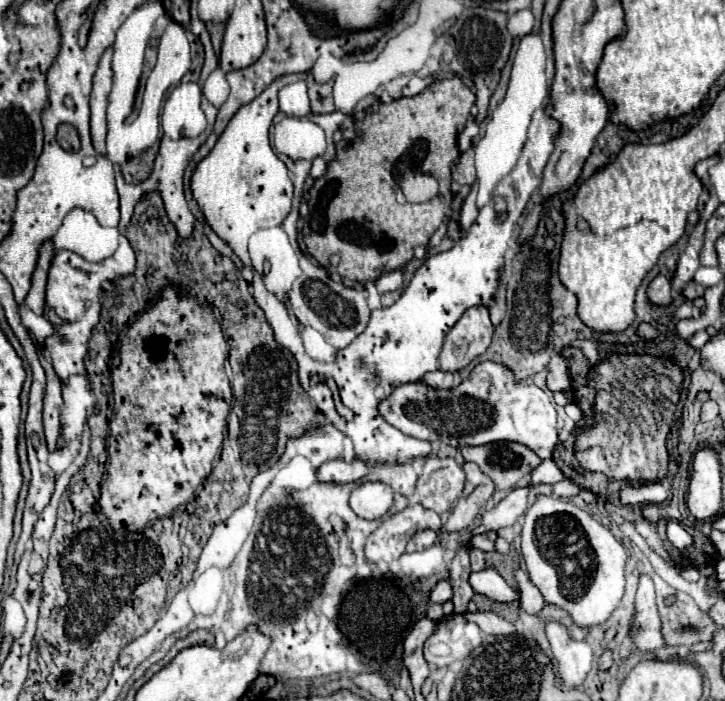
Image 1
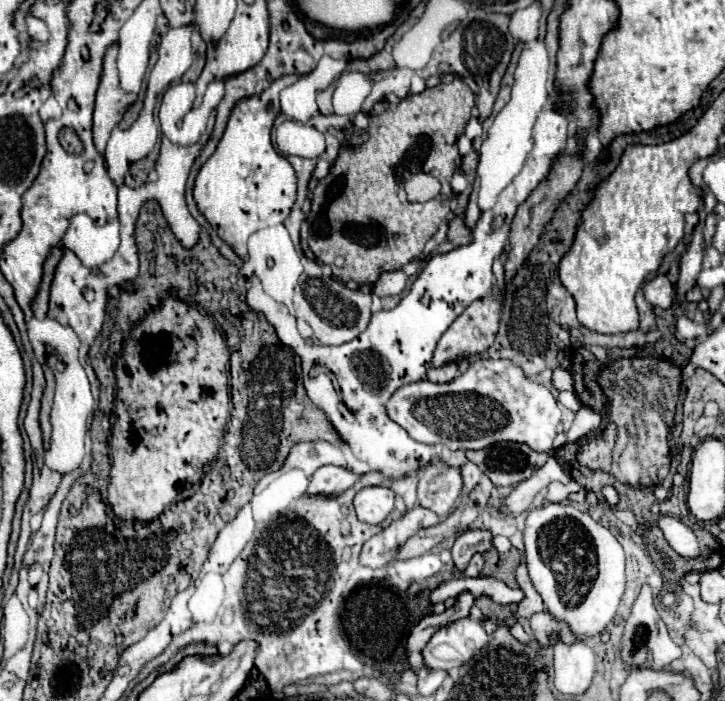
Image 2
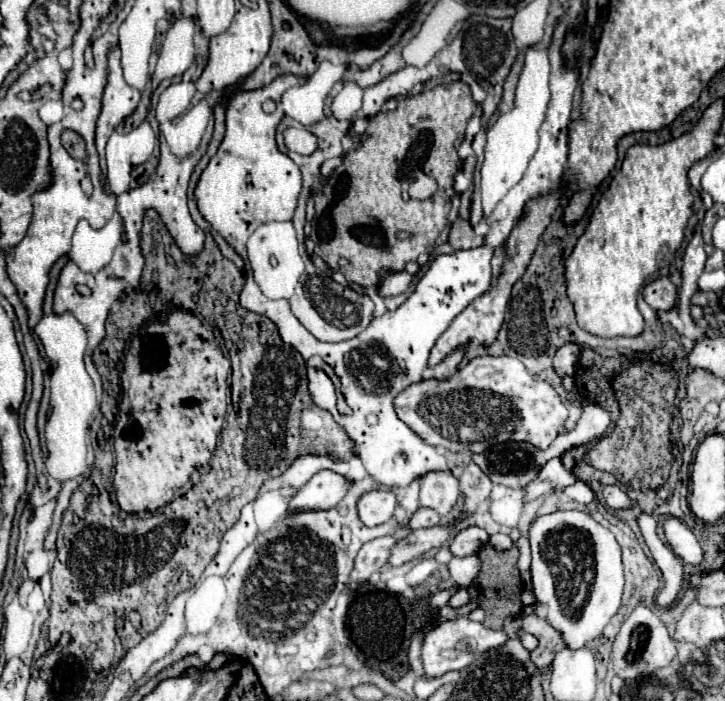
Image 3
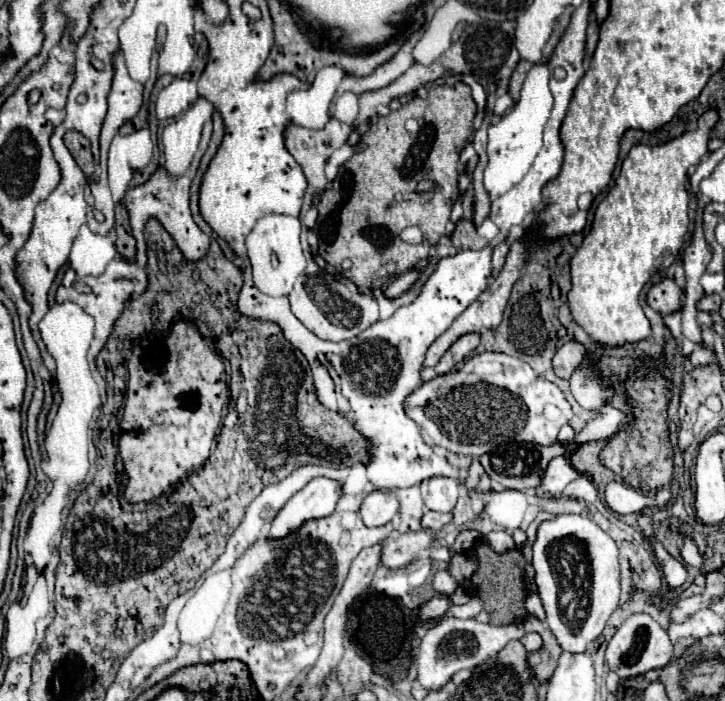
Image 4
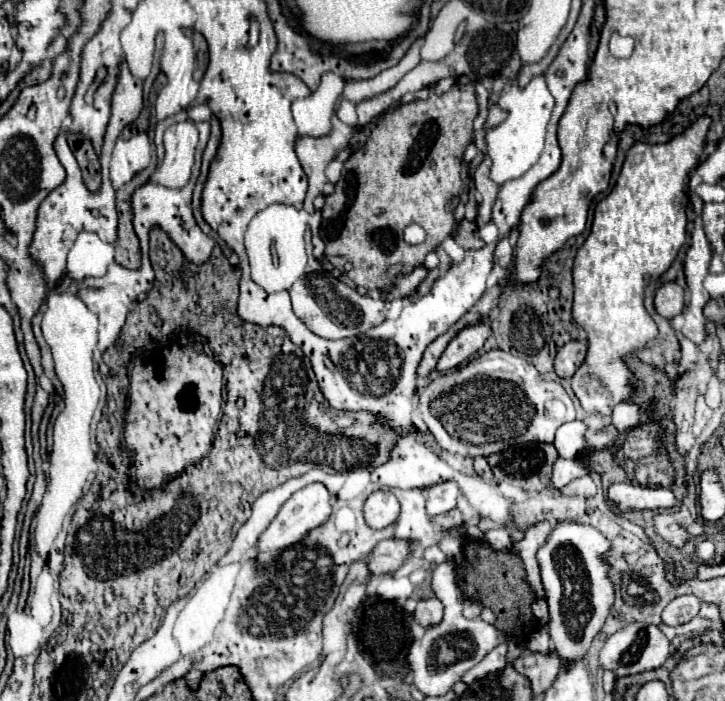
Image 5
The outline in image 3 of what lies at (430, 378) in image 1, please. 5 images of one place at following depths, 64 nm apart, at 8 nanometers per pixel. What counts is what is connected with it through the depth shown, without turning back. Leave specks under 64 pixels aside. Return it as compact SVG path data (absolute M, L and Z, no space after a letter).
M464 344L464 346L458 346L454 352L450 352L450 354L434 368L434 378L438 378L438 380L450 378L450 376L458 370L458 364L460 364L460 360L464 358L466 348L468 348L468 346Z

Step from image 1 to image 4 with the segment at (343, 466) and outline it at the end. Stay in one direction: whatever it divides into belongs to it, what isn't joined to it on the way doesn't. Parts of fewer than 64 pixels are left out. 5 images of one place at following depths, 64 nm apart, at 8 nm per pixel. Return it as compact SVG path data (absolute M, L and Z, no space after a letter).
M314 478L302 490L298 490L278 512L268 532L270 540L282 540L284 536L300 530L308 520L320 520L334 512L342 488L330 478Z

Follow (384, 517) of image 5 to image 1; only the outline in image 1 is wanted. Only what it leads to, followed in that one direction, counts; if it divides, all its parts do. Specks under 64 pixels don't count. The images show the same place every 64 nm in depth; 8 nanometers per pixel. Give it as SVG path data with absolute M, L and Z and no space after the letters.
M364 482L352 492L350 506L364 520L380 520L392 506L392 494L388 484Z

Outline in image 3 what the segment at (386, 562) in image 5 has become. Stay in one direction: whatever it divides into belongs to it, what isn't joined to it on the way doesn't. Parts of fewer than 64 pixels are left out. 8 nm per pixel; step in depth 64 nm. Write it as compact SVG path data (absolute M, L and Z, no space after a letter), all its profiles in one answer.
M434 526L410 532L404 540L398 540L392 546L392 556L388 562L392 566L402 566L410 560L416 560L418 556L424 556L424 552L440 548L448 538L448 534L452 532L452 528L454 526Z

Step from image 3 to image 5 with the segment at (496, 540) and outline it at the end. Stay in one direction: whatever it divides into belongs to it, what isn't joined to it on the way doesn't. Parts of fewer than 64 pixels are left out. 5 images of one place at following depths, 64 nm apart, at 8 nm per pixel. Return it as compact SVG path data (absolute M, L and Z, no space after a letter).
M496 528L486 532L486 542L494 548L494 550L510 550L512 548L512 540L510 540L510 532L506 528Z

